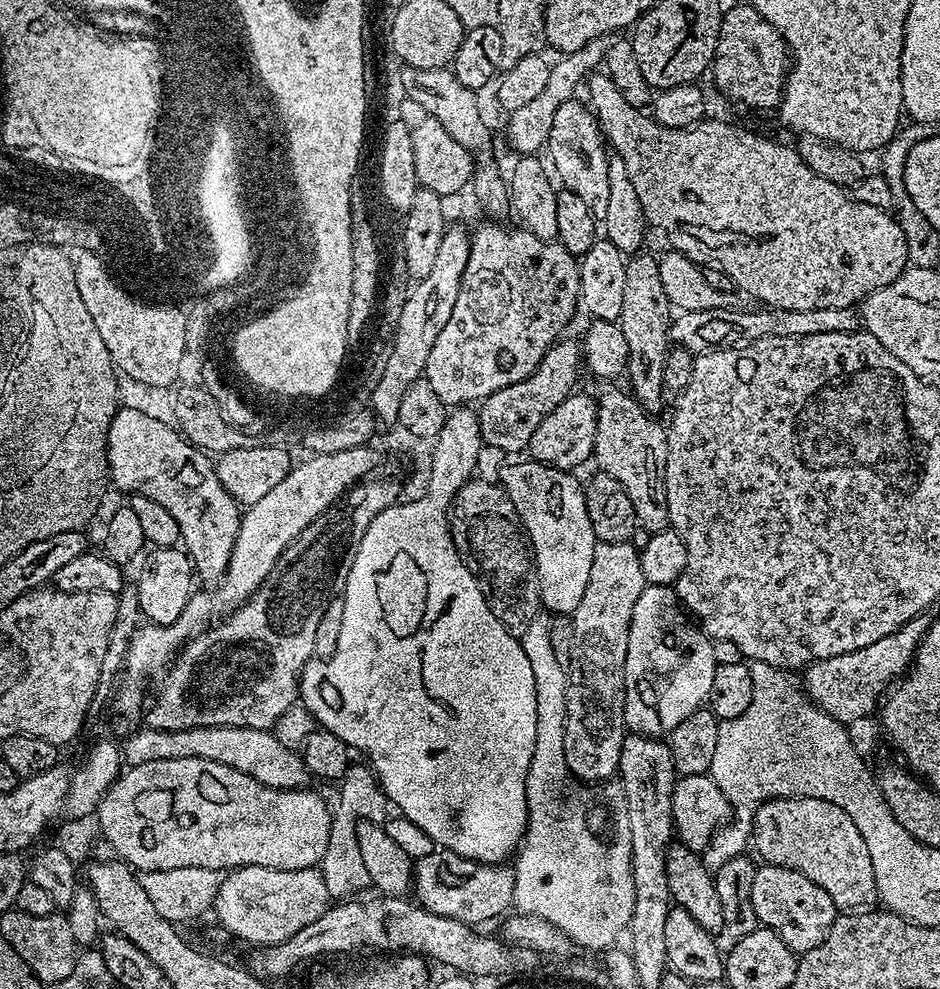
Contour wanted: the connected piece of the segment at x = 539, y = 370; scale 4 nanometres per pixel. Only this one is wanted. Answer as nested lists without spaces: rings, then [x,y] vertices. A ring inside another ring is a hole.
[[[560,338],[553,343],[551,349],[549,350],[546,355],[544,355],[544,361],[539,364],[538,367],[536,367],[531,374],[525,378],[525,380],[522,380],[520,382],[514,382],[510,386],[506,386],[502,390],[498,390],[494,394],[490,394],[486,399],[479,401],[478,404],[478,419],[480,421],[480,434],[483,440],[483,443],[485,445],[493,444],[496,448],[505,448],[506,451],[512,452],[515,450],[515,448],[523,449],[525,445],[527,445],[528,440],[530,437],[534,434],[534,430],[537,428],[537,426],[542,422],[542,418],[546,414],[550,414],[550,410],[554,410],[554,406],[558,406],[562,401],[564,401],[567,396],[573,395],[574,388],[572,388],[575,380],[576,375],[579,374],[580,368],[582,372],[582,348],[579,343],[576,344],[572,340],[564,340],[565,338]]]

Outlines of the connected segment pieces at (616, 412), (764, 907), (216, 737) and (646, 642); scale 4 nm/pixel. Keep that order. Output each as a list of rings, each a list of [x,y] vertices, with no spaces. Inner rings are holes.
[[[604,388],[596,406],[596,437],[592,447],[594,464],[597,469],[614,478],[630,494],[634,502],[638,524],[650,532],[663,532],[669,527],[666,506],[666,454],[668,453],[668,433],[665,425],[645,412],[635,397],[627,391]]]
[[[761,863],[757,867],[750,902],[754,902],[757,921],[774,930],[790,951],[797,954],[814,950],[814,946],[822,943],[838,915],[835,902],[818,882],[812,882],[798,870],[777,864]]]
[[[143,727],[122,744],[122,760],[127,767],[142,765],[152,760],[170,758],[205,757],[222,762],[234,769],[250,774],[260,784],[271,788],[302,788],[310,780],[310,773],[301,755],[282,746],[275,733],[248,727],[194,727],[182,730],[158,730]]]
[[[666,584],[645,586],[630,618],[626,646],[622,695],[624,723],[629,733],[663,737],[671,734],[682,718],[690,718],[690,714],[702,707],[710,694],[717,666],[712,643],[686,615],[681,601],[676,599],[675,587]]]

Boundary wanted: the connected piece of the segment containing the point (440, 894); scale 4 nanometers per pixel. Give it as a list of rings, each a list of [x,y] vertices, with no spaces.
[[[453,852],[433,854],[415,861],[414,864],[414,893],[416,892],[417,896],[415,899],[429,912],[446,918],[454,918],[469,926],[480,926],[483,920],[492,920],[495,916],[502,915],[503,917],[513,907],[512,895],[515,882],[516,874],[511,867],[478,864],[474,860],[467,860]]]

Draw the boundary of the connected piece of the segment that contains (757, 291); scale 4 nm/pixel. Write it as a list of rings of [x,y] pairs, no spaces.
[[[604,70],[589,72],[586,77],[588,84],[587,103],[595,115],[603,139],[610,145],[611,151],[618,158],[622,158],[622,166],[626,166],[626,174],[630,176],[630,186],[634,186],[634,194],[638,194],[638,202],[642,204],[645,221],[652,224],[658,231],[664,232],[671,247],[680,252],[686,258],[690,258],[695,264],[704,268],[716,268],[728,275],[733,285],[745,297],[753,296],[761,300],[761,305],[769,309],[790,310],[791,312],[805,312],[806,310],[830,310],[831,308],[852,308],[857,302],[863,302],[870,294],[874,294],[879,288],[890,286],[890,282],[898,279],[909,267],[907,238],[903,233],[899,219],[891,211],[870,206],[866,202],[858,202],[855,195],[849,194],[840,188],[830,178],[822,178],[801,158],[795,147],[787,148],[776,140],[767,140],[748,128],[739,128],[736,124],[727,124],[724,120],[711,120],[705,118],[689,128],[667,128],[658,123],[651,115],[632,108],[619,92],[614,82]]]

